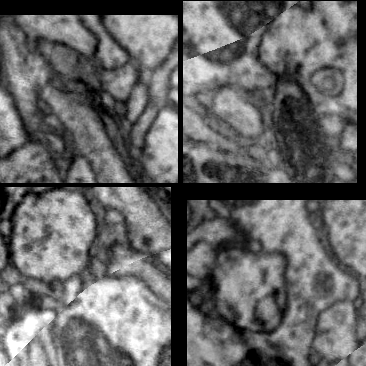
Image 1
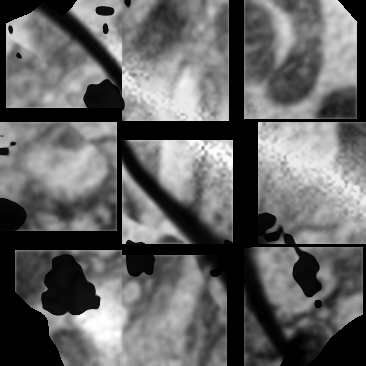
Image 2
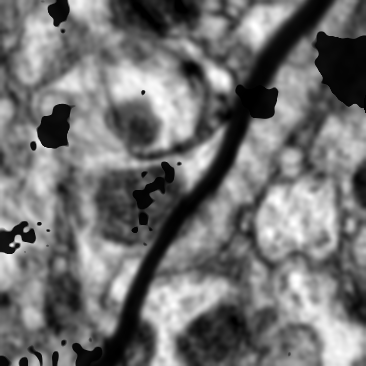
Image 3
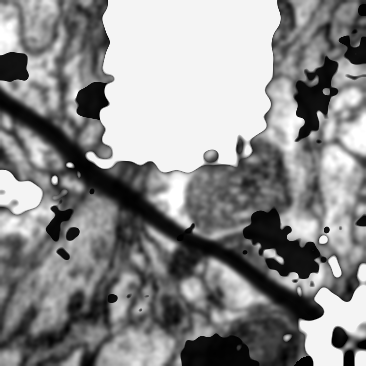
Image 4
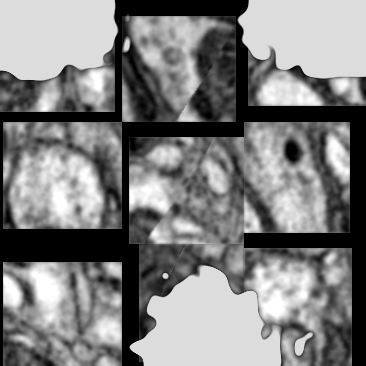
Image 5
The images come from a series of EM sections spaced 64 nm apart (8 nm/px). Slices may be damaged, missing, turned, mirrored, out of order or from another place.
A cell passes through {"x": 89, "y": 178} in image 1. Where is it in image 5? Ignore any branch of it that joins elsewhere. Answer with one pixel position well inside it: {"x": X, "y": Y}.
{"x": 49, "y": 129}

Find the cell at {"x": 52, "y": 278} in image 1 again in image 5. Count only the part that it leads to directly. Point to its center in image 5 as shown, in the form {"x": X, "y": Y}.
{"x": 53, "y": 187}

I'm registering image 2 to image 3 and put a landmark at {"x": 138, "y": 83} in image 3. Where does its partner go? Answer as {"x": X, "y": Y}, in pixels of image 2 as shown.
{"x": 42, "y": 169}

